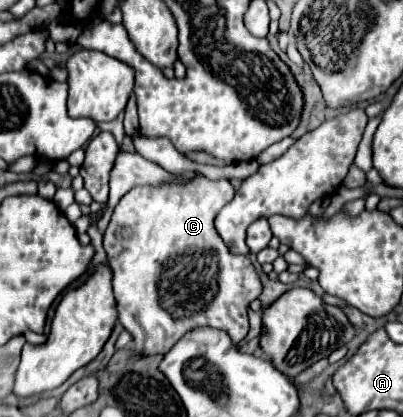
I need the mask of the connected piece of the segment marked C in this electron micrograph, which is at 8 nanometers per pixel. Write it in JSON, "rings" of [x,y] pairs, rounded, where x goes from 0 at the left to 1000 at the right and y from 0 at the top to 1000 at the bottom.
{"rings":[[[481,420],[467,434],[402,439],[377,448],[323,453],[283,496],[278,525],[253,564],[268,612],[268,635],[283,650],[283,707],[293,727],[293,770],[333,803],[328,832],[347,851],[412,847],[422,832],[481,784],[536,784],[561,794],[581,823],[596,823],[615,799],[615,727],[645,698],[645,669],[620,621],[571,607],[531,544],[536,511],[581,472],[581,448],[566,429],[516,429]]]}

